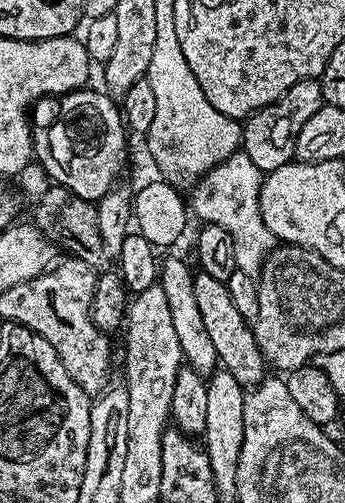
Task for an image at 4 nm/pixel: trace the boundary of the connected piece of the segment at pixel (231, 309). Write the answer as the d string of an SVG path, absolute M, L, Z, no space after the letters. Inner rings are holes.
M199 270L195 272L193 282L193 295L197 298L197 306L201 310L201 319L205 321L205 330L209 330L209 339L213 341L219 355L218 363L226 369L229 374L244 386L254 386L264 379L265 361L261 350L257 346L255 329L245 318L241 318L241 313L237 311L237 306L233 306L227 289L226 280L212 278Z

